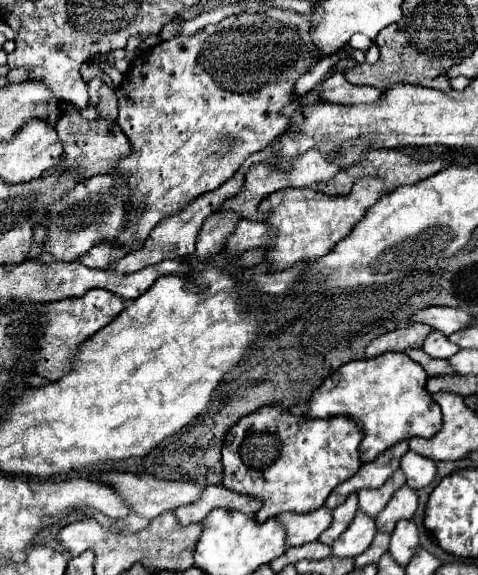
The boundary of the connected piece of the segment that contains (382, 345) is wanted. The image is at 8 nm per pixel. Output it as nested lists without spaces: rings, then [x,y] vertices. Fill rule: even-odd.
[[[411,322],[407,324],[405,328],[399,328],[399,330],[393,330],[389,334],[383,334],[379,338],[375,338],[367,348],[365,348],[365,356],[367,358],[373,358],[373,356],[379,356],[383,352],[405,352],[407,348],[421,348],[423,340],[433,332],[431,326],[427,324],[417,324],[417,322]]]

